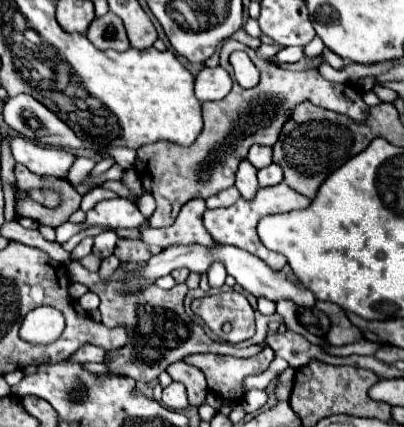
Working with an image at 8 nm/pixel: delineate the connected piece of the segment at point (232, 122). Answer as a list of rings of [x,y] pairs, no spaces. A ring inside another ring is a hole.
[[[226,40],[220,50],[220,66],[226,68],[232,74],[232,66],[228,62],[228,56],[234,50],[244,50],[254,66],[260,70],[260,82],[258,86],[246,90],[238,82],[234,82],[232,92],[216,102],[204,102],[204,130],[200,132],[198,140],[184,148],[172,142],[156,142],[146,144],[138,148],[134,168],[138,172],[138,178],[148,194],[156,200],[156,210],[150,216],[152,228],[170,226],[180,208],[192,200],[192,198],[208,198],[216,192],[234,186],[234,174],[238,170],[238,164],[246,158],[252,162],[254,168],[266,168],[272,164],[272,148],[278,142],[280,130],[284,122],[292,116],[292,108],[296,108],[300,102],[312,102],[314,106],[328,108],[340,114],[346,114],[352,120],[366,120],[368,118],[368,106],[362,100],[362,92],[350,84],[338,84],[330,82],[320,76],[318,70],[282,70],[270,60],[264,60],[256,56],[256,52],[236,40]],[[262,144],[262,146],[252,146]],[[252,146],[252,148],[250,148]],[[250,150],[250,152],[248,152]]]

